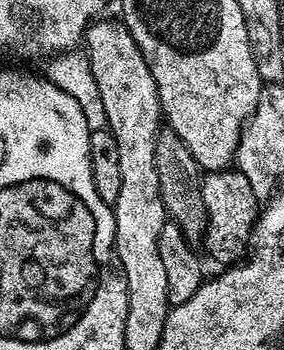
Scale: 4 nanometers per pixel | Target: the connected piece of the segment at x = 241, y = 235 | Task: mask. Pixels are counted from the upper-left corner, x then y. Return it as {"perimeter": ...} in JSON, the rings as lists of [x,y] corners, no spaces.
{"perimeter":[[[226,168],[206,173],[201,180],[201,195],[203,196],[203,204],[205,205],[207,215],[203,246],[209,249],[209,254],[215,261],[225,262],[221,264],[236,264],[242,261],[250,249],[253,228],[257,225],[257,216],[259,213],[259,199],[251,188],[247,176],[243,176],[240,170],[236,168]]]}

